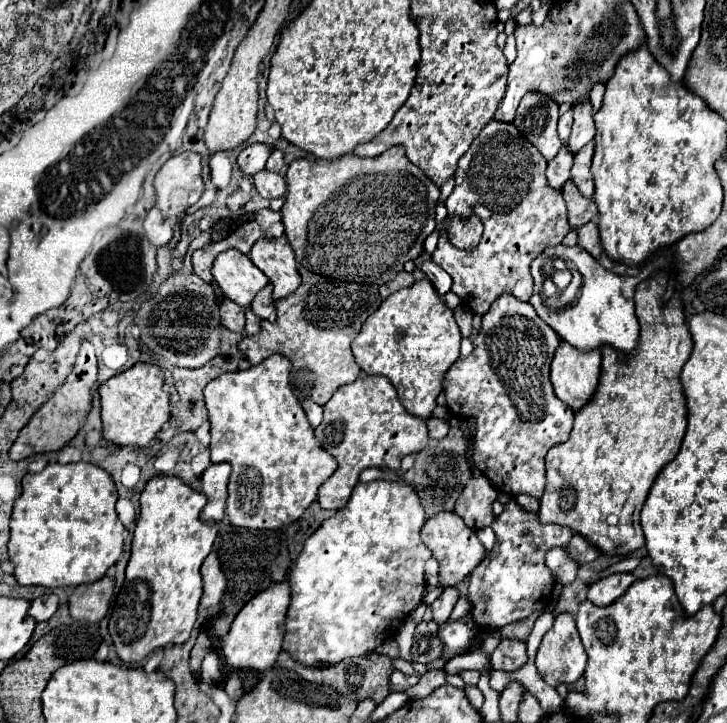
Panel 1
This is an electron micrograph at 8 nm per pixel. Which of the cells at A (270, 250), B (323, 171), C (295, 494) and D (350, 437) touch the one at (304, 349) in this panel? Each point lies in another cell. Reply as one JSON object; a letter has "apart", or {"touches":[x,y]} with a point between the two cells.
{"A":{"touches":[296,288]},"B":{"touches":[363,283]},"C":{"touches":[289,373]},"D":{"touches":[340,387]}}

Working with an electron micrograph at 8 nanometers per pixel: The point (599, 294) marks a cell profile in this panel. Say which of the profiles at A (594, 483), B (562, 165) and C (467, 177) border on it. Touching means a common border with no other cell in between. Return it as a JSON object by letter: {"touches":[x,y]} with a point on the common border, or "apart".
{"A":{"touches":[638,325]},"B":"apart","C":{"touches":[530,266]}}

